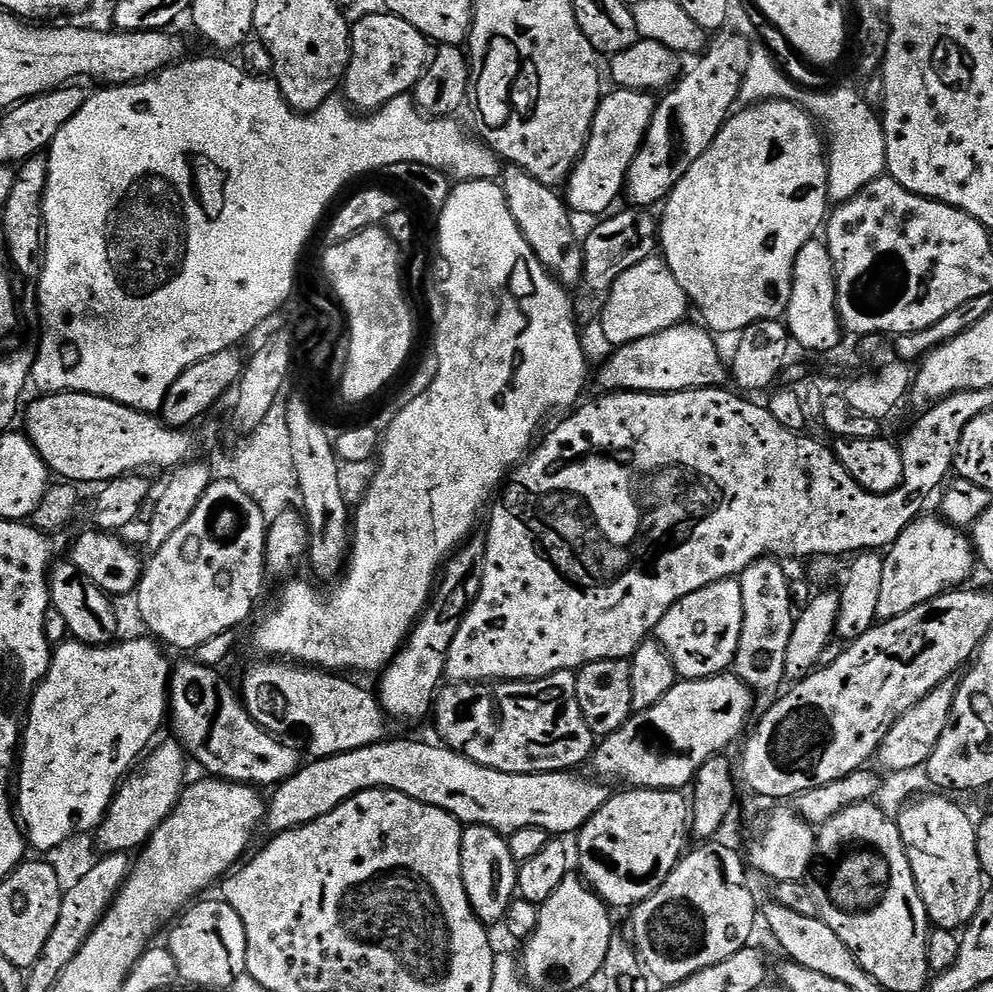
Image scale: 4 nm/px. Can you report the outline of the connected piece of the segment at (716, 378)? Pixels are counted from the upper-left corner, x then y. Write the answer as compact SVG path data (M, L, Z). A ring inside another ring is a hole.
M675 324L658 334L619 345L601 366L600 373L595 373L594 380L604 387L601 389L605 393L685 392L691 388L721 387L730 376L725 357L723 360L716 349L717 337L707 327L696 324Z

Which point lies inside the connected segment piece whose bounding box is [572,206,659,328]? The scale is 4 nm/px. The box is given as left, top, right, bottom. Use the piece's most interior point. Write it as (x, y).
(616, 243)

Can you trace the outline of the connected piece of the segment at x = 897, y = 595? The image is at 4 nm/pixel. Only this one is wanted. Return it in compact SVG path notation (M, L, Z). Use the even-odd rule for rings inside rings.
M921 515L913 521L899 535L898 539L889 547L883 557L882 581L879 586L878 605L875 614L879 621L893 620L900 614L906 614L914 606L922 602L933 600L935 596L941 596L943 592L959 589L972 576L972 567L977 567L975 551L972 541L961 529L955 528L953 524L947 524L939 515Z

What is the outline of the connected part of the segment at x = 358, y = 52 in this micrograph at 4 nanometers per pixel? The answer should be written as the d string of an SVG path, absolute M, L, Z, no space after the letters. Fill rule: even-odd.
M384 12L364 17L350 28L348 71L344 73L342 81L343 95L353 109L364 114L374 112L390 102L390 98L411 93L418 78L422 78L429 59L428 37L410 26L403 15Z

